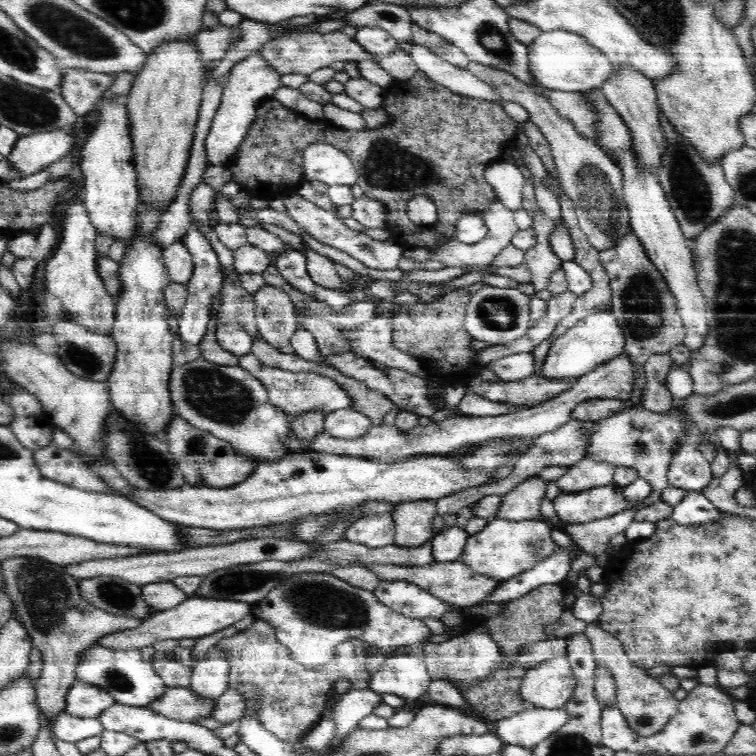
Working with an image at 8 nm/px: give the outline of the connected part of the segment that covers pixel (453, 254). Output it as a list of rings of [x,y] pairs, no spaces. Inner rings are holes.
[[[498,200],[490,204],[484,210],[482,216],[488,228],[486,238],[476,242],[476,244],[464,244],[456,240],[454,236],[450,236],[446,242],[442,242],[436,250],[428,250],[427,248],[404,248],[403,255],[406,258],[411,258],[420,262],[440,262],[444,263],[446,267],[473,267],[473,266],[486,266],[489,265],[497,254],[506,246],[510,245],[514,234],[518,232],[518,226],[515,222],[515,212],[509,210],[502,202]]]

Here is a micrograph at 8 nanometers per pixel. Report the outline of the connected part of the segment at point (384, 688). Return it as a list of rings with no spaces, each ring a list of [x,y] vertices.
[[[401,650],[386,657],[380,670],[370,677],[369,690],[418,699],[430,688],[431,676],[420,650]]]

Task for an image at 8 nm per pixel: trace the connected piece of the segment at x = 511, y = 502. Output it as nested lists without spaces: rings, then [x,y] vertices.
[[[528,477],[502,496],[500,508],[496,510],[496,517],[519,521],[532,518],[540,518],[540,502],[546,498],[546,484],[548,481],[541,477]]]

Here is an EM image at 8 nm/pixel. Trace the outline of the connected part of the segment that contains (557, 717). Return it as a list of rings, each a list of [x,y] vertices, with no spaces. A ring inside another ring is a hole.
[[[528,707],[514,716],[503,718],[496,724],[496,734],[504,744],[535,747],[568,722],[568,709]]]

